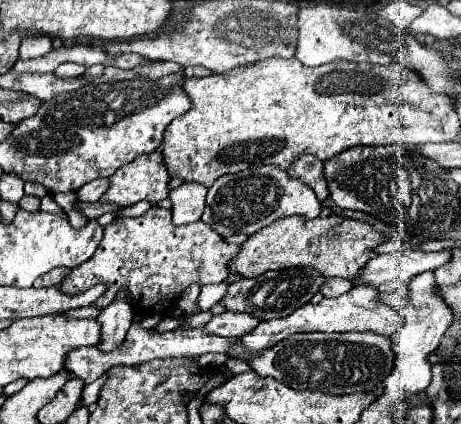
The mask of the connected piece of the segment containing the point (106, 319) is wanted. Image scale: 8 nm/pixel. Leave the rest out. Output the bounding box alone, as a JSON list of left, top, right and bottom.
[97,291,133,351]

